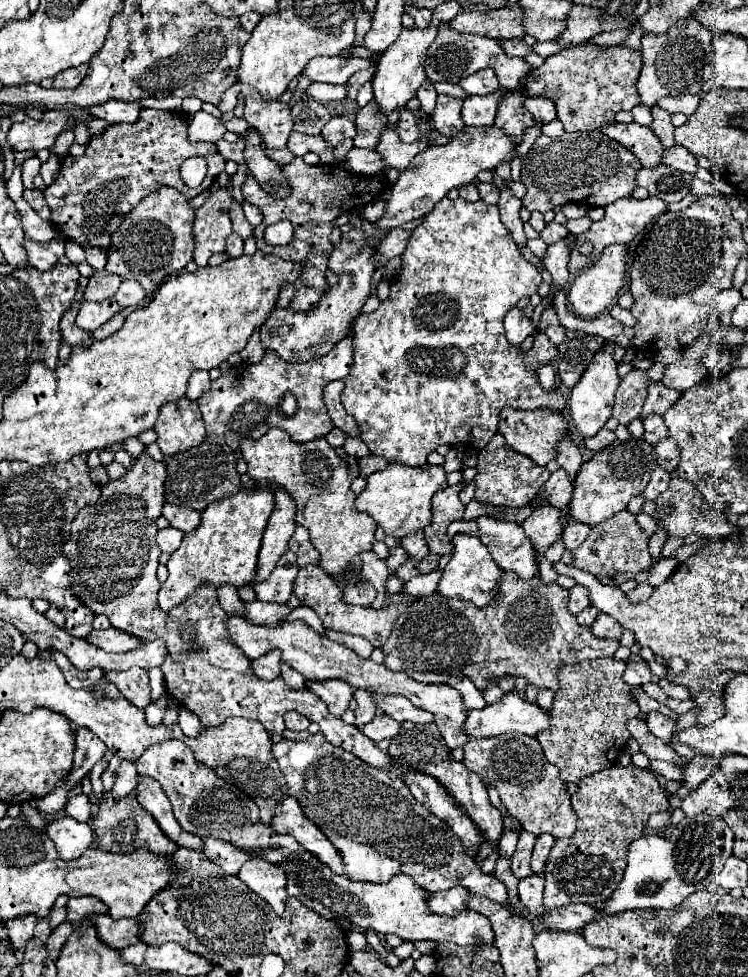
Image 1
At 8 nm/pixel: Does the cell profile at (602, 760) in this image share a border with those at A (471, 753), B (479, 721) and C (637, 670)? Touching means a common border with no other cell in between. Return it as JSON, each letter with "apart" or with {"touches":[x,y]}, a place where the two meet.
{"A":{"touches":[548,760]},"B":{"touches":[549,724]},"C":{"touches":[624,679]}}

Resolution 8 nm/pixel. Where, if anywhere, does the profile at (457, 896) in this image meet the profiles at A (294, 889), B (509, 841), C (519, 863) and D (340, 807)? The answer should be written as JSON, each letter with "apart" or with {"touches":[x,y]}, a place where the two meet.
{"A":{"touches":[438,913]},"B":"apart","C":"apart","D":{"touches":[450,888]}}

